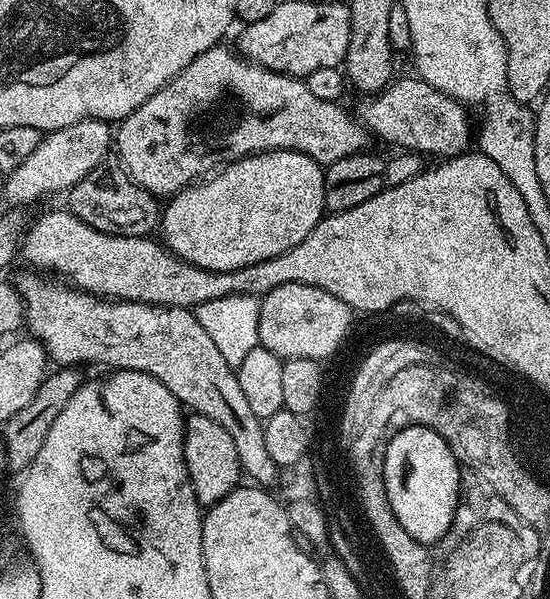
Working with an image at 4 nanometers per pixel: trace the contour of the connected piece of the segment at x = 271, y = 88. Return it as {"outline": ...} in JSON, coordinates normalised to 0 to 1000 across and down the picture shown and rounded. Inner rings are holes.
{"outline":[[[398,72],[371,85],[371,92],[349,98],[327,125],[291,145],[276,165],[255,172],[255,179],[247,179],[247,185],[213,210],[213,267],[256,316],[284,332],[307,332],[362,299],[387,290],[398,279],[458,255],[522,249],[560,259],[591,279],[611,272],[611,265],[660,254],[671,244],[665,240],[676,235],[676,224],[638,184],[635,189],[620,182],[624,177],[611,169],[575,165],[575,159],[560,152],[555,134],[464,109],[420,77],[418,82],[411,72]]]}

